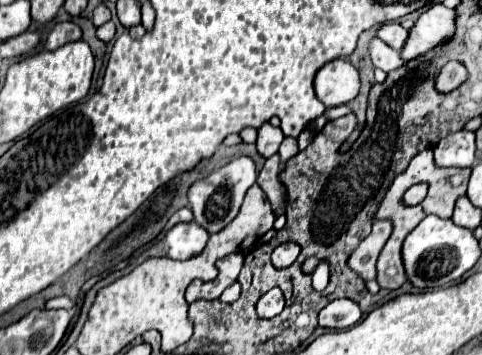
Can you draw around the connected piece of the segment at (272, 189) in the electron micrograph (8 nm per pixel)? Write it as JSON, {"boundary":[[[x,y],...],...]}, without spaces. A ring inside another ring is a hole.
{"boundary":[[[279,153],[269,157],[257,177],[257,185],[265,191],[265,195],[271,201],[271,207],[277,215],[285,213],[285,203],[283,203],[283,191],[281,191],[281,181],[279,181],[279,171],[281,171],[281,161]]]}

